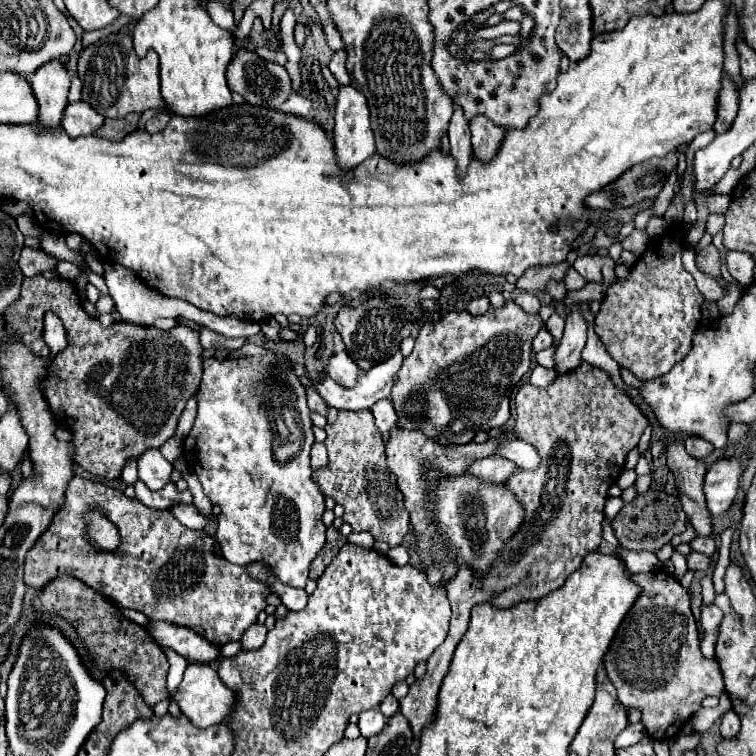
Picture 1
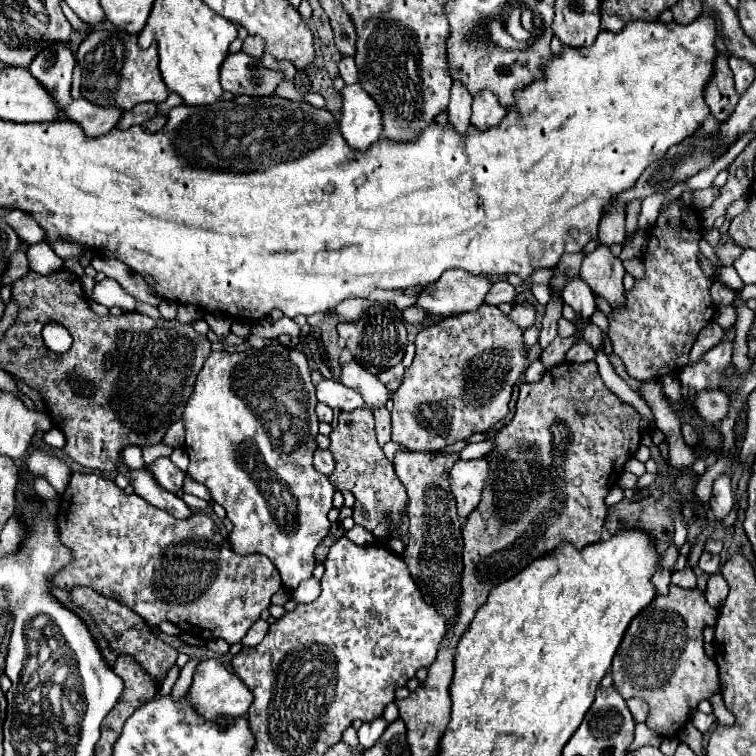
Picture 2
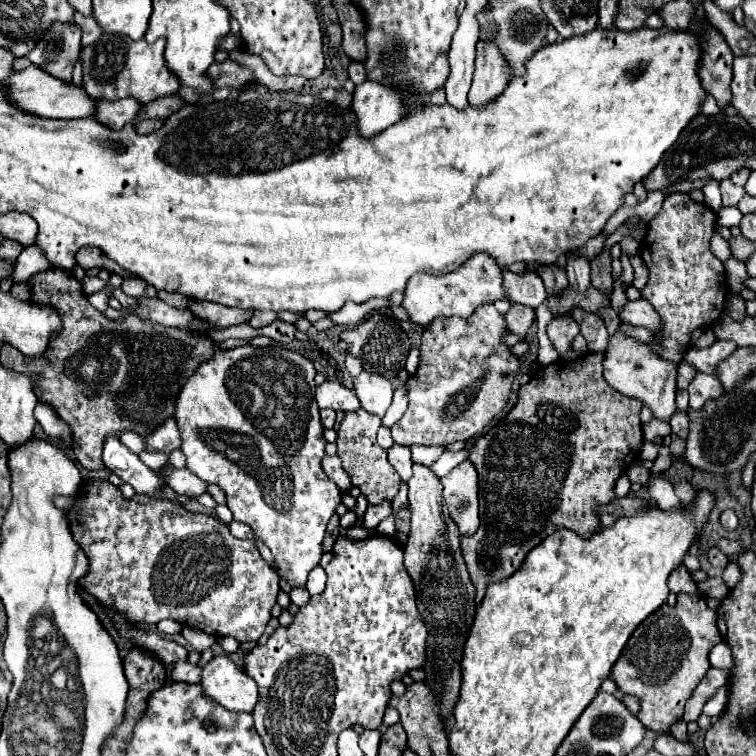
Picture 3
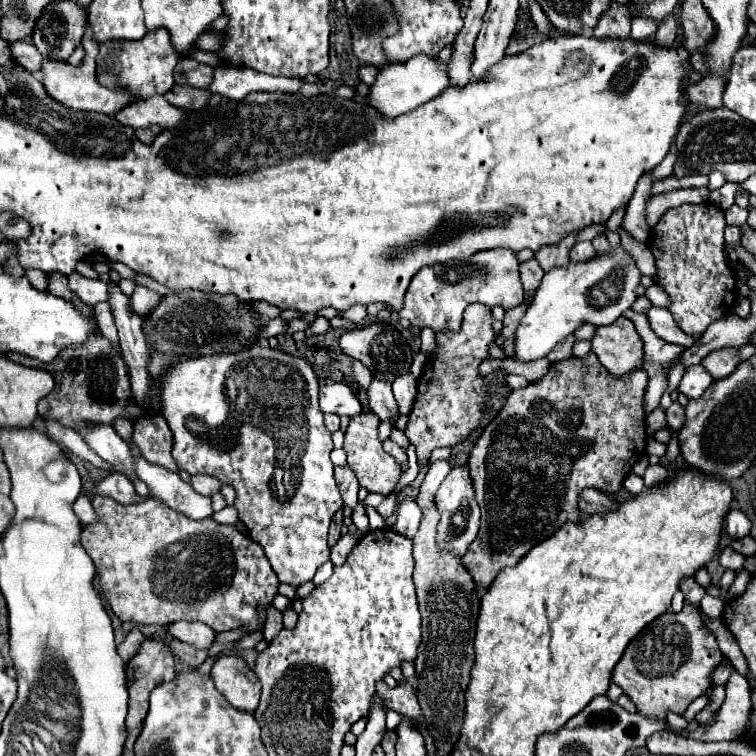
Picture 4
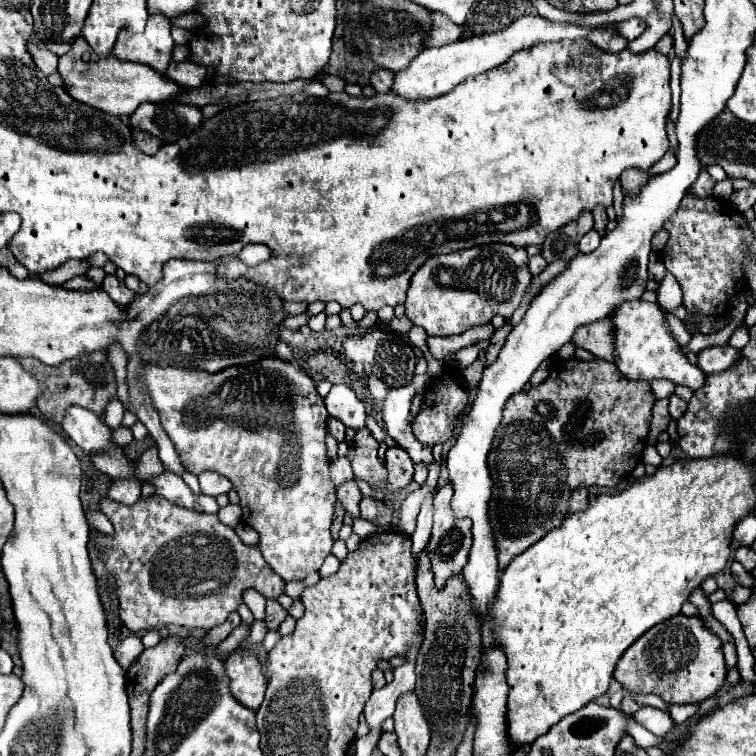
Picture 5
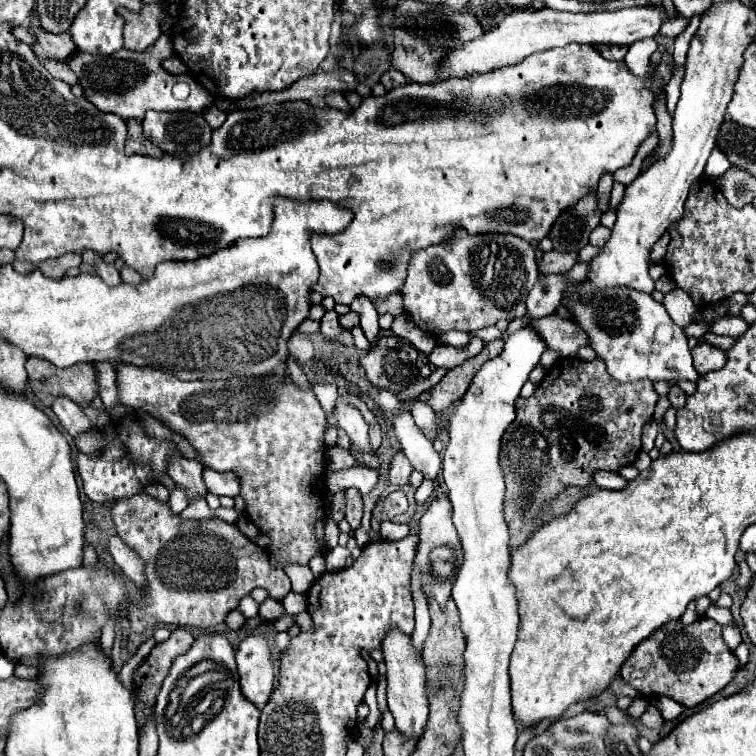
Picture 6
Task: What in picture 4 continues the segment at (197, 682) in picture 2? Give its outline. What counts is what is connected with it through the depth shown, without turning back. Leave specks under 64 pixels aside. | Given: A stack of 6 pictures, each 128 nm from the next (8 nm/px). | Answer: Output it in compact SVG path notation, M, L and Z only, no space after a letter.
M218 656L210 676L216 690L238 710L254 712L260 700L260 682L240 656Z

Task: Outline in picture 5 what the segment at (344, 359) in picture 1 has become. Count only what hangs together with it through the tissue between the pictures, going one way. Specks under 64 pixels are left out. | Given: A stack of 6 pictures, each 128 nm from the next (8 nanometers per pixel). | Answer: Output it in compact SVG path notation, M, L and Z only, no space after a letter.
M416 382L408 384L408 386L400 386L400 388L390 388L382 402L382 420L384 420L386 434L392 436L402 448L406 448L414 462L430 464L432 450L424 448L418 440L414 440L414 436L410 432L412 428L408 426L410 402L412 402L412 396L416 394L416 390L422 390L420 386L416 388Z

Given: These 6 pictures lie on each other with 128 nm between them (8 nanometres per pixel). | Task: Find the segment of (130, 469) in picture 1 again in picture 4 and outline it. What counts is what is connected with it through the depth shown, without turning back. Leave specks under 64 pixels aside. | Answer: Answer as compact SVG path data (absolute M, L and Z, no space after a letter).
M118 418L112 426L114 426L114 430L116 430L124 440L128 440L128 438L132 436L132 430L134 430L134 428L132 428L132 422L128 422L126 418Z

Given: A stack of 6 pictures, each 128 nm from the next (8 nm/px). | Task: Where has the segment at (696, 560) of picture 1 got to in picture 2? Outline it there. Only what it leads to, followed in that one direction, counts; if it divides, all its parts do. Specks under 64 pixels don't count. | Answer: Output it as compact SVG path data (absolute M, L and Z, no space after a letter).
M702 552L700 560L698 560L698 568L708 572L708 574L716 574L720 570L720 556L710 554L710 552Z

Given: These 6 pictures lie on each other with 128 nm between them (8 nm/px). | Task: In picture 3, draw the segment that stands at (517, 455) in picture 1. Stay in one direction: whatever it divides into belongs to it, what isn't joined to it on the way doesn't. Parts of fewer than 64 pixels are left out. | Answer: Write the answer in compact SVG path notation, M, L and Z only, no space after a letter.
M468 448L458 450L458 452L446 450L430 468L436 472L436 476L446 476L452 468L456 468L456 466L458 466L460 462L464 462L468 456L470 456L470 450L468 450Z

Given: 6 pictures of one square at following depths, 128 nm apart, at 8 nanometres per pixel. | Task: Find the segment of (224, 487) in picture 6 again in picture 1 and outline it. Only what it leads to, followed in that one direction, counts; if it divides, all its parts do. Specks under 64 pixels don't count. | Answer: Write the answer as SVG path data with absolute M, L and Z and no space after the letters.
M146 450L138 460L138 480L142 480L150 490L160 490L170 482L172 464L160 454L160 450Z

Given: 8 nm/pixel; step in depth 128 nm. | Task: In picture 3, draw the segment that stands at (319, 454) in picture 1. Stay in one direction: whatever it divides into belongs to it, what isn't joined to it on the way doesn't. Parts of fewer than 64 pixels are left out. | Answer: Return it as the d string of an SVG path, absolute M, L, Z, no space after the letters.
M324 456L324 460L322 460L322 470L326 472L326 476L330 478L330 480L334 480L336 484L338 484L338 488L342 490L342 492L346 492L352 484L350 484L350 480L348 480L348 476L346 476L346 472L342 470L342 464L340 464L340 458L338 456Z

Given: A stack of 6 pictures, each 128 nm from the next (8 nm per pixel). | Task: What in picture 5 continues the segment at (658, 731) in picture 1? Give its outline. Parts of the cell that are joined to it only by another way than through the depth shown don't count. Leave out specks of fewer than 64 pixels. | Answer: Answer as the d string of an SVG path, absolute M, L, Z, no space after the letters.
M672 616L644 632L622 656L614 678L636 694L658 694L670 704L694 704L714 696L726 680L722 642L696 616Z

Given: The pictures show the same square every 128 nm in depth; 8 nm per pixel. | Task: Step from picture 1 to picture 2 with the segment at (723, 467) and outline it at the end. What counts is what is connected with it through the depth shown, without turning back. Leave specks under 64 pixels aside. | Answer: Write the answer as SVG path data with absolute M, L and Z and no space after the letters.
M720 474L714 480L712 486L712 498L710 498L710 510L712 514L722 520L730 514L734 506L734 496L732 496L732 476L730 474Z

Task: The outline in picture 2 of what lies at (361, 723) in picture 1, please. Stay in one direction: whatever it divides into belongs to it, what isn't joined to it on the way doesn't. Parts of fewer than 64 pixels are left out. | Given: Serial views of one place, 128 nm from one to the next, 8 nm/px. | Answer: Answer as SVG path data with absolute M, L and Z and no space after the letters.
M374 718L372 722L364 722L358 730L358 738L360 738L362 748L370 748L382 736L386 726L388 726L388 722L384 718Z

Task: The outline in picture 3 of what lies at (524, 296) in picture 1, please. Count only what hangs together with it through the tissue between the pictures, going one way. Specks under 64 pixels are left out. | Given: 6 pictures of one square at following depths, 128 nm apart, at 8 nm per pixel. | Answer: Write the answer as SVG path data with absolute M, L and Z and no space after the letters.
M512 304L512 308L508 310L508 314L504 318L506 318L508 330L512 334L526 334L534 322L534 310L528 306L522 306L522 304Z

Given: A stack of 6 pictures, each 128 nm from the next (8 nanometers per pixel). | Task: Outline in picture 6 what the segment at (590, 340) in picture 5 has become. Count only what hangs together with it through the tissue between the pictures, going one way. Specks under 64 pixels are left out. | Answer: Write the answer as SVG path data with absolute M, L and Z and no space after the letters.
M540 318L532 320L530 326L538 328L548 348L560 352L562 356L576 356L580 346L588 346L588 334L570 318Z

